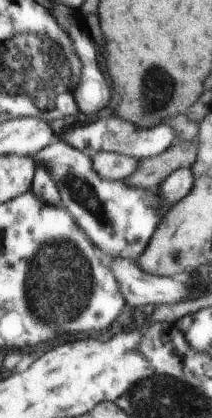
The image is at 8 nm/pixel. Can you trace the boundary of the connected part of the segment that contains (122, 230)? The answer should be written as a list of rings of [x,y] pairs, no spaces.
[[[57,137],[38,153],[31,155],[36,165],[44,166],[59,187],[62,206],[74,217],[75,222],[83,232],[91,239],[92,243],[110,257],[132,258],[136,261],[146,249],[152,234],[156,231],[161,217],[170,209],[170,206],[162,204],[156,190],[143,190],[134,186],[128,186],[124,181],[110,181],[101,178],[92,167],[91,157],[84,155],[80,150],[74,149],[70,144]]]

